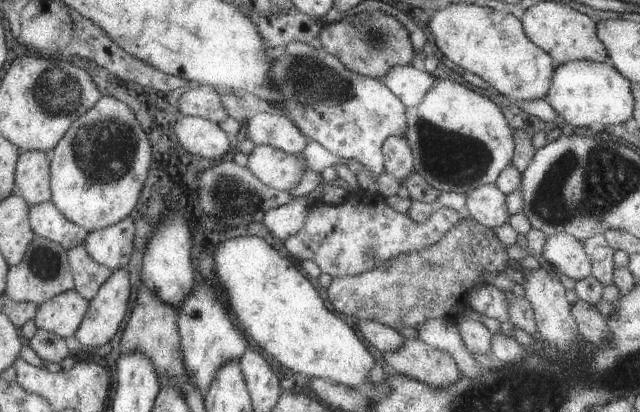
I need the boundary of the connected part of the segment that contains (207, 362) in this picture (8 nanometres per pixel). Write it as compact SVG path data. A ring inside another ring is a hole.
M201 280L191 292L191 296L187 296L187 302L183 304L183 312L180 312L178 323L182 336L185 368L190 372L195 386L206 395L209 388L213 386L219 370L231 360L241 360L245 356L249 342L245 334L235 326L235 322L229 320L227 306L221 302L213 286L207 284L205 280Z

